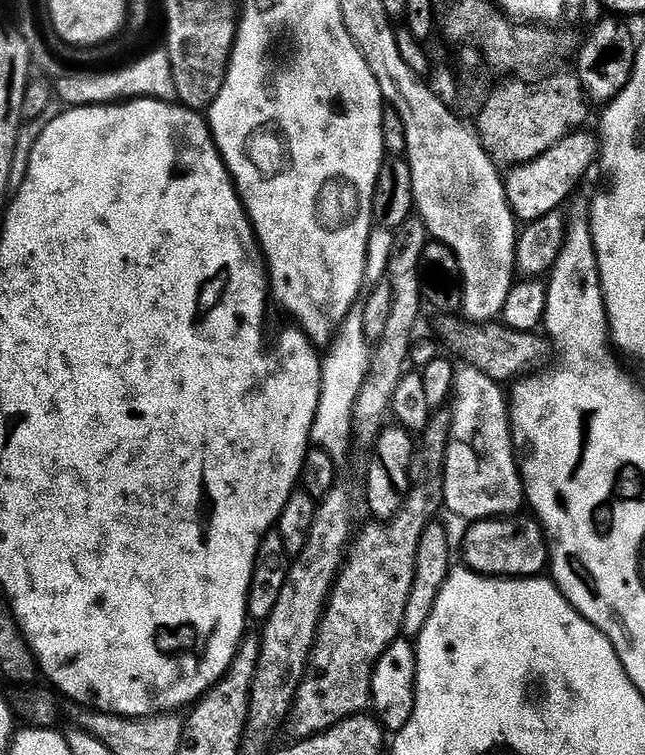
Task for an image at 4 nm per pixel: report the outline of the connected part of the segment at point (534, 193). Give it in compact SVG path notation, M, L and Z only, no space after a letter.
M573 130L567 136L563 136L557 144L550 150L546 150L542 155L528 160L525 164L517 164L511 169L512 172L505 182L504 188L502 184L502 196L508 199L508 208L514 215L520 219L520 222L531 222L533 220L541 220L550 212L555 212L561 206L560 199L583 178L588 172L588 167L594 164L596 156L596 144L588 138L587 134L580 132L584 130Z

